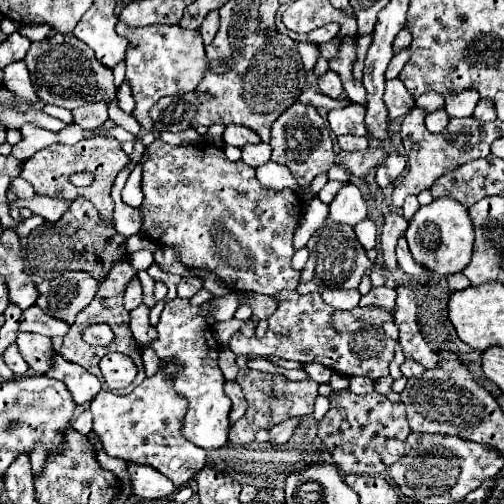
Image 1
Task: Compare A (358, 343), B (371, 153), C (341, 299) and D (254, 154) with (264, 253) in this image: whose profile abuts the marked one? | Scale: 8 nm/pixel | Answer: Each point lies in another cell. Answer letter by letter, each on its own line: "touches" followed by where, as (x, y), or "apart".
A: touches (284, 289)
B: apart
C: apart
D: touches (247, 163)

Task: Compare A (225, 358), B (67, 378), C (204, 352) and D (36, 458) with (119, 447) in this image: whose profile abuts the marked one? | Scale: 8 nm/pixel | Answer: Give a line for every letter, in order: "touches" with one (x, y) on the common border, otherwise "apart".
A: apart
B: touches (95, 396)
C: touches (187, 404)
D: apart

